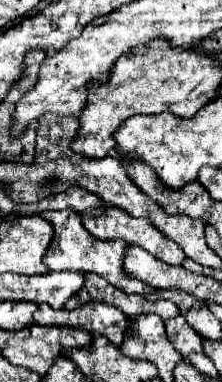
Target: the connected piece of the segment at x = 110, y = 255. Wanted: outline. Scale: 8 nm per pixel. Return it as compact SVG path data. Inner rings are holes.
M62 210L62 212L46 212L40 214L46 220L52 222L54 226L54 238L52 244L44 256L44 264L50 270L78 270L78 272L94 272L104 276L112 286L128 292L128 294L150 294L152 288L146 286L146 282L128 278L128 274L124 272L124 258L126 258L126 242L120 240L98 240L92 234L88 234L84 230L82 218L74 212L74 210Z

